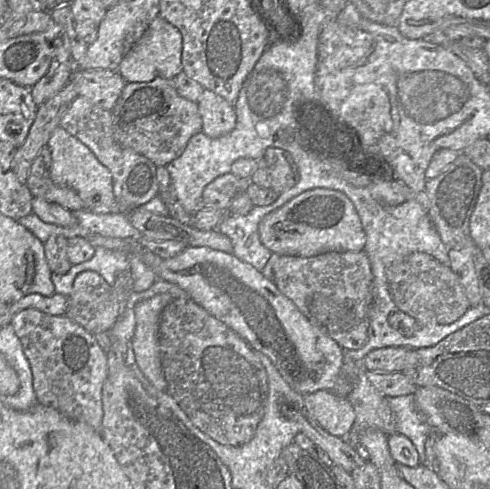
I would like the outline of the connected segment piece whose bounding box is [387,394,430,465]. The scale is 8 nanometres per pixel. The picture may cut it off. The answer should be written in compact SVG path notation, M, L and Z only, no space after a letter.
M414 395L387 397L387 401L394 416L396 431L411 440L418 452L419 464L423 465L425 441L430 435L430 427L418 411Z

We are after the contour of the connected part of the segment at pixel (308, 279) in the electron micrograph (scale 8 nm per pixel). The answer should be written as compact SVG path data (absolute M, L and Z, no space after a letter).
M364 251L326 252L312 257L280 256L274 264L272 280L279 291L296 305L299 311L311 322L311 324L335 340L344 351L358 350L365 345L368 338L369 311L372 304L371 285L373 273L369 257Z

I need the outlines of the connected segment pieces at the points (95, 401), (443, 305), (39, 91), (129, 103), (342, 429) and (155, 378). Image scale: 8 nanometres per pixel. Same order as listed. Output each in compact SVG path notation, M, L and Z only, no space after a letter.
M34 308L17 313L10 325L29 362L38 404L99 431L103 419L102 387L108 377L108 361L94 335L66 315L53 316Z
M413 252L393 263L386 272L396 306L421 324L446 325L458 320L470 307L464 289L450 266L424 252Z
M71 60L54 61L39 82L30 88L35 104L40 106L61 91L70 80L73 71L74 64Z
M173 78L127 82L111 113L115 141L120 146L143 155L156 167L166 166L180 157L190 138L202 131L197 103L177 93Z
M318 390L305 395L303 407L311 419L333 436L346 437L355 424L351 403L332 391Z
M159 294L139 302L135 307L136 329L132 339L136 362L158 391L166 391L158 341L159 321L163 309L172 301L170 294Z

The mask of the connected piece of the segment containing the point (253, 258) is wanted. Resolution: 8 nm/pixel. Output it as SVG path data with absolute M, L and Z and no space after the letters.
M272 204L254 206L246 215L226 215L217 229L231 240L232 254L260 272L272 254L259 238L258 226L262 219L260 214L272 209Z

